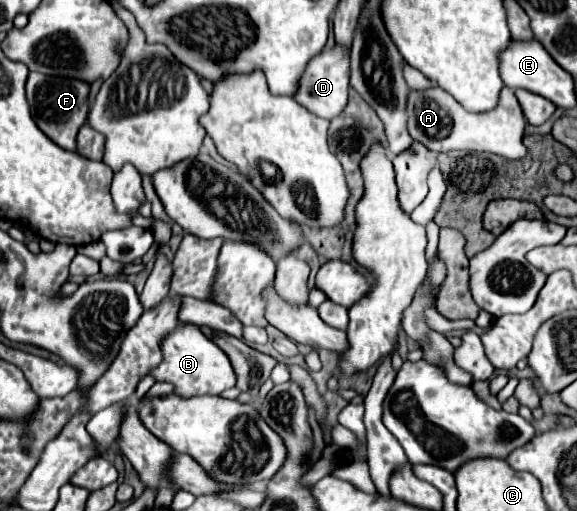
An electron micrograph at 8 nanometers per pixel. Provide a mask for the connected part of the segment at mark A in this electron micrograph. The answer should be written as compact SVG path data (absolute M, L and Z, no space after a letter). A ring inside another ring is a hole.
M432 87L426 91L412 91L408 105L408 131L414 141L420 141L428 149L436 153L448 151L486 151L500 155L510 161L520 161L526 157L524 145L524 129L526 119L520 109L514 91L504 87L500 93L500 103L496 109L486 113L470 113L444 89Z

